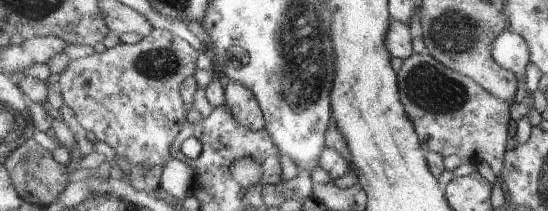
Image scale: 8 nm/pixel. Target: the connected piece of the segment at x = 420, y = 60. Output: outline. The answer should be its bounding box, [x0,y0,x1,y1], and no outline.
[398,52,511,179]

